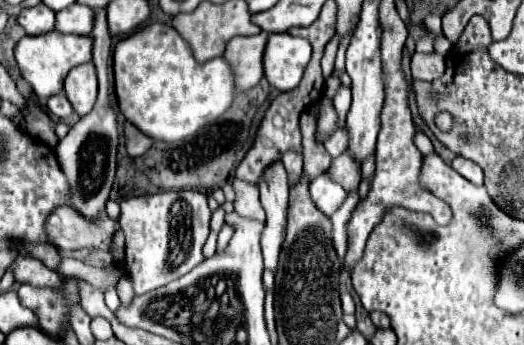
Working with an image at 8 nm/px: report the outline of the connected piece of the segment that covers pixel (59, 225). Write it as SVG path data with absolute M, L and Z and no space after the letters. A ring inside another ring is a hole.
M55 207L45 221L45 235L57 249L105 249L115 223L105 217L101 223L85 223L71 207Z

